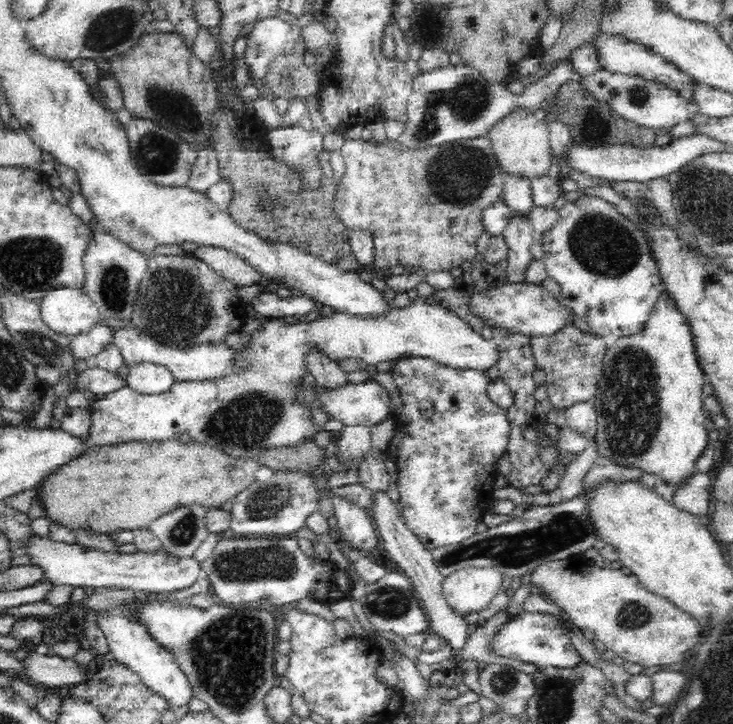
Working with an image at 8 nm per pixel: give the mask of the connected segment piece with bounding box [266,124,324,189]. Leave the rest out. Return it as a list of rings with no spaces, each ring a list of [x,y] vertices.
[[[298,125],[271,130],[266,138],[268,149],[276,157],[300,166],[304,170],[304,185],[308,189],[316,187],[320,182],[321,172],[316,158],[324,150],[324,134],[318,130],[303,130]]]

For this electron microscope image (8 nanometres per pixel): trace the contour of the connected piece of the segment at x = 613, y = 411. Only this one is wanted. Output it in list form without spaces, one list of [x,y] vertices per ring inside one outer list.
[[[663,291],[644,328],[638,334],[619,337],[606,351],[603,373],[592,399],[597,412],[594,438],[599,456],[620,468],[652,474],[656,480],[680,490],[697,473],[696,462],[710,444],[710,434],[704,426],[708,414],[704,412],[701,398],[705,383],[704,373],[697,363],[690,327]]]

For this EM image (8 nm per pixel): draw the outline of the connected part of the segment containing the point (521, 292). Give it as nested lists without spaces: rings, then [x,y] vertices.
[[[504,284],[500,288],[485,289],[482,294],[469,298],[470,311],[478,313],[486,326],[506,326],[514,332],[524,333],[531,337],[552,336],[566,326],[582,325],[575,316],[572,307],[560,302],[548,293],[542,285]]]

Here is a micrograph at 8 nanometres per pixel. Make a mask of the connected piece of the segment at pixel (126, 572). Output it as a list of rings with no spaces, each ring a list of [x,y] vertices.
[[[36,536],[27,545],[30,565],[40,566],[52,586],[68,585],[96,589],[125,589],[134,593],[173,594],[190,589],[201,576],[202,566],[196,558],[178,558],[160,553],[119,552],[92,550],[76,544],[56,542]]]

